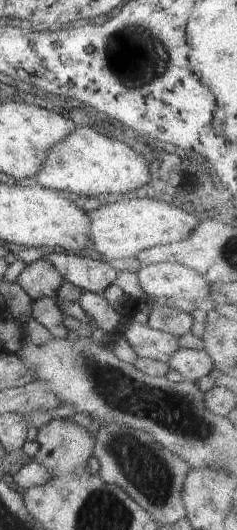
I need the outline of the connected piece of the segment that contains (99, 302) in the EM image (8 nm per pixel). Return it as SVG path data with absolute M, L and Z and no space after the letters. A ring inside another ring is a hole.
M81 291L77 302L84 313L94 320L95 327L102 329L106 336L115 335L119 324L115 306L110 305L101 295L87 291Z

